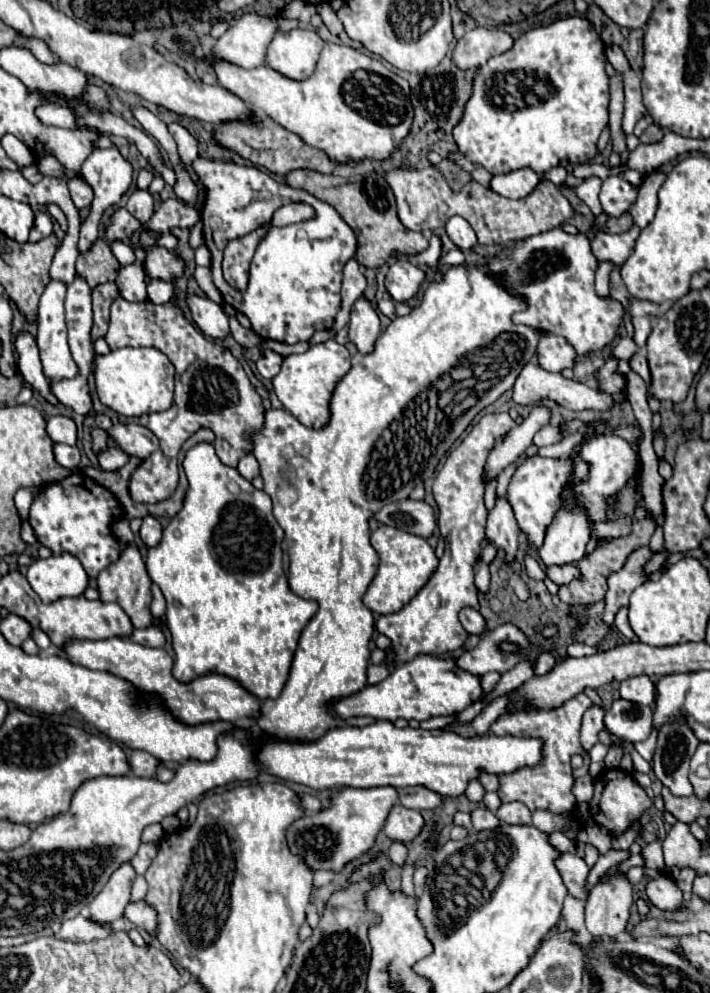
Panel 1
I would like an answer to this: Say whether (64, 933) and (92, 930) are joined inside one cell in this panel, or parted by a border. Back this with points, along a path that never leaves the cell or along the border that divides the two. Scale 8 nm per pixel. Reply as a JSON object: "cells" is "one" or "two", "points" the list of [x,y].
{"cells":"one","points":[[78,926]]}

